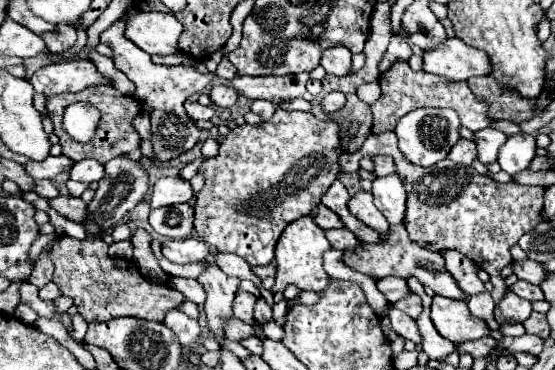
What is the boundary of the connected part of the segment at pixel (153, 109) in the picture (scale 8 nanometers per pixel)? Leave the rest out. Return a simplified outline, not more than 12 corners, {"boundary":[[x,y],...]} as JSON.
{"boundary":[[124,16],[100,34],[150,110],[154,164],[194,148],[202,130],[184,100],[214,74],[184,56],[158,66],[124,38]]}

